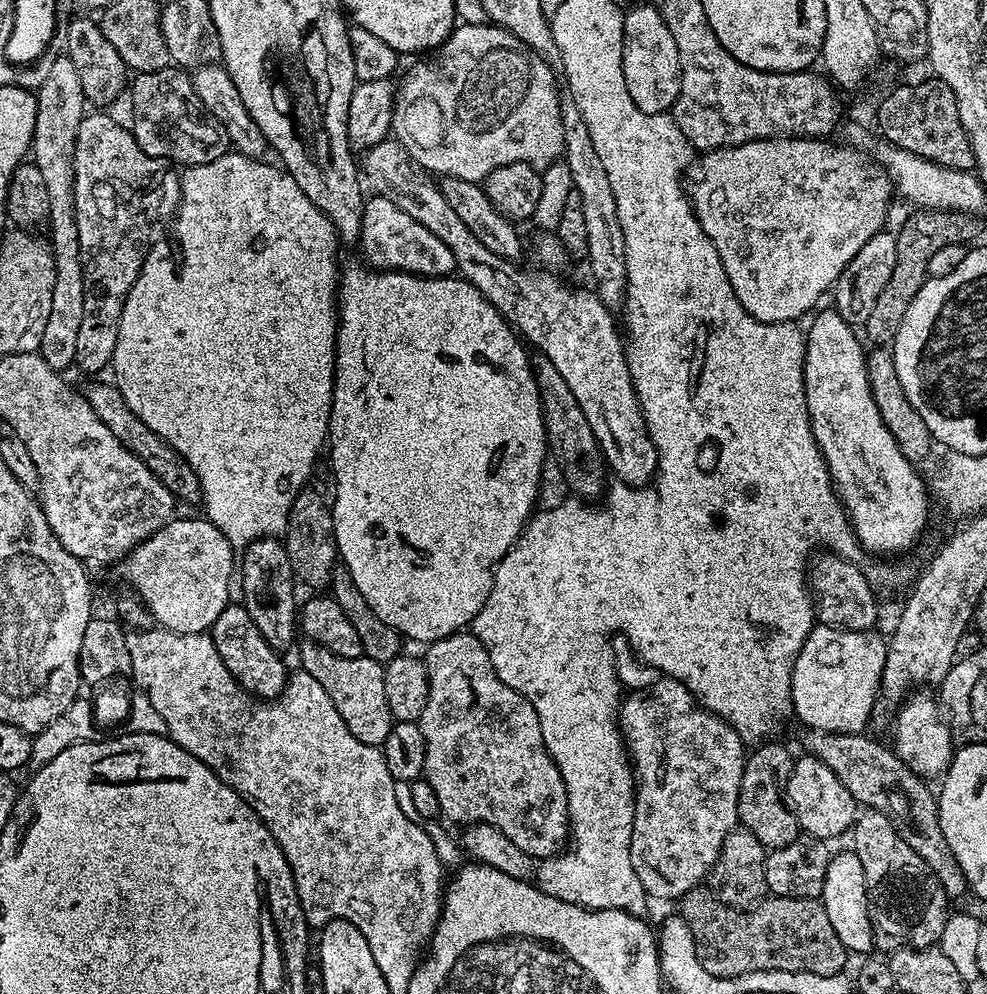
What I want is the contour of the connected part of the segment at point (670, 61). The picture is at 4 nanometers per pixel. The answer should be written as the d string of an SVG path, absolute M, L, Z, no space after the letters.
M655 3L636 4L624 13L624 77L638 110L646 114L664 114L675 106L680 89L678 46Z

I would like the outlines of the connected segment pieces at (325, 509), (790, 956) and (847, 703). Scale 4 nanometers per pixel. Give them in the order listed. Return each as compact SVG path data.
M312 486L294 498L292 513L288 516L288 528L285 530L282 543L286 554L290 558L292 574L301 585L308 590L324 590L332 583L333 572L338 567L338 553L336 551L336 535L329 501L324 501L320 492L315 492Z
M697 886L682 897L678 907L679 915L683 916L686 926L690 926L702 966L706 966L706 970L715 976L734 978L754 970L794 970L838 976L845 971L844 963L850 959L848 949L842 946L838 934L834 934L834 926L830 926L830 917L819 899L769 895L751 910L741 910L720 901L711 887Z
M815 625L796 656L792 671L792 704L807 729L830 733L863 733L880 696L887 637L873 632L843 630L837 626Z

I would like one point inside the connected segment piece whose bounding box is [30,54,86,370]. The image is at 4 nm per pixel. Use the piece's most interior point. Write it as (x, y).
(60, 104)

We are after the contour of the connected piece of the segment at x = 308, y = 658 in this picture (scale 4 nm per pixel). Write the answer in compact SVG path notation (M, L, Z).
M307 642L300 648L299 667L305 672L314 674L318 682L322 682L326 694L330 694L330 702L342 714L342 722L346 722L346 730L358 738L358 742L366 742L383 746L386 734L390 734L394 723L390 714L390 706L386 702L386 682L384 681L384 665L362 655L358 658L342 658L321 644Z

